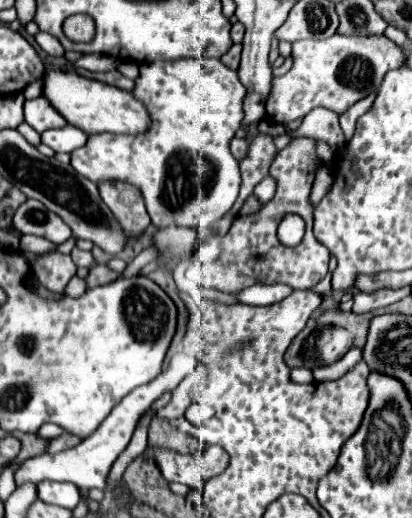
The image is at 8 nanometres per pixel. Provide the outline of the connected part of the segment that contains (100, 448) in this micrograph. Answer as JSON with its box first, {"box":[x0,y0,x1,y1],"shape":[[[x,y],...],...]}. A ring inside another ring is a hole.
{"box":[16,353,196,491],"shape":[[[178,353],[172,357],[170,365],[166,367],[166,371],[156,377],[152,383],[148,385],[142,385],[138,387],[136,391],[132,391],[128,397],[124,397],[114,409],[112,413],[108,415],[108,419],[104,419],[104,423],[98,427],[98,431],[94,431],[90,437],[86,437],[82,443],[78,443],[76,447],[72,449],[66,449],[66,451],[60,451],[56,455],[50,455],[50,453],[44,453],[44,455],[36,455],[36,457],[30,457],[26,461],[22,461],[20,469],[16,471],[16,485],[20,483],[26,483],[26,481],[32,481],[32,483],[40,483],[44,479],[50,479],[50,481],[70,481],[74,485],[80,487],[80,491],[88,491],[92,487],[104,491],[108,485],[108,473],[112,469],[112,463],[118,459],[118,455],[128,447],[132,435],[134,435],[134,429],[142,417],[142,413],[148,411],[148,407],[164,393],[164,391],[170,391],[174,389],[192,369],[196,367],[196,359],[186,355],[186,353]]]}

